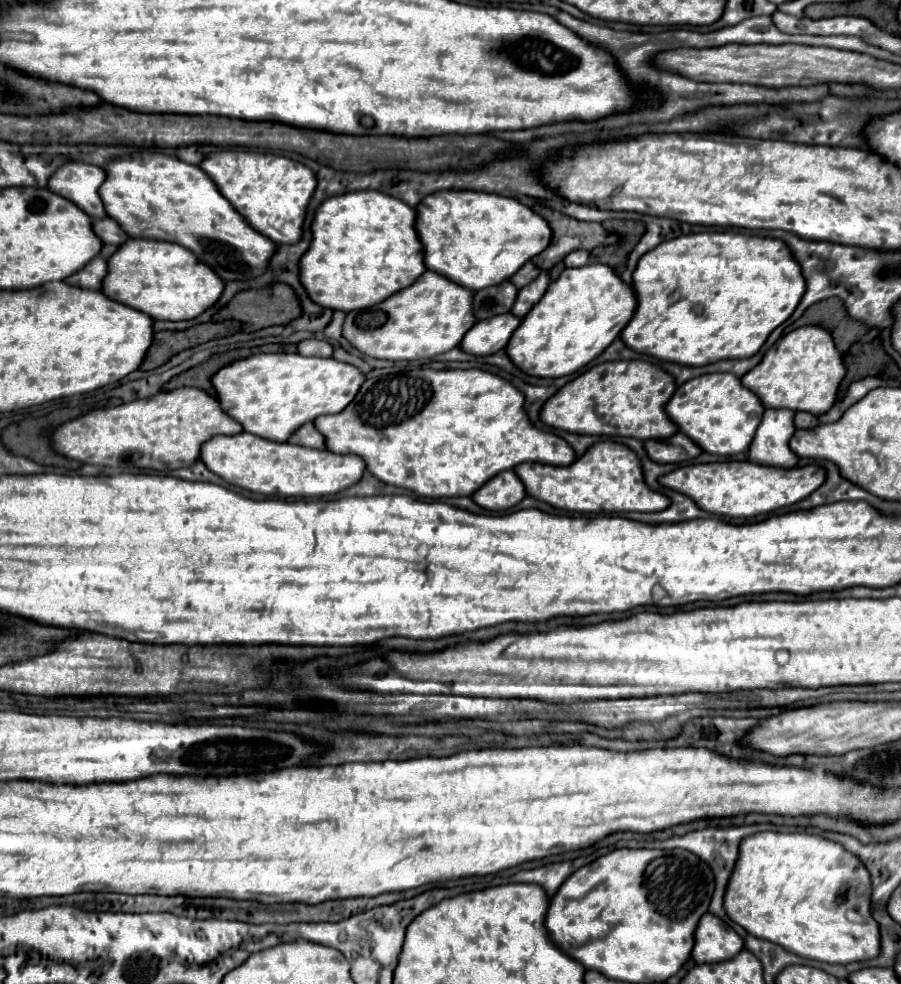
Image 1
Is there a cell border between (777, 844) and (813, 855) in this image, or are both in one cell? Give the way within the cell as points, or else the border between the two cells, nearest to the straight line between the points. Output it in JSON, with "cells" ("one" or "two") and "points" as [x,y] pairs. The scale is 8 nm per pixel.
{"cells":"one","points":[[797,843]]}

